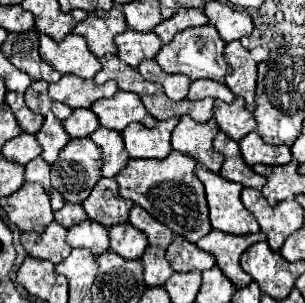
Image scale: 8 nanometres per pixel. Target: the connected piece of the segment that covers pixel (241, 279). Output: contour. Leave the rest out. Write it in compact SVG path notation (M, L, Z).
M211 230L207 236L203 236L197 246L205 252L211 252L217 260L217 266L221 272L235 284L235 286L247 286L251 282L251 276L243 272L239 266L239 256L255 242L265 240L263 232L257 234L245 234L245 236L233 236L225 232Z

